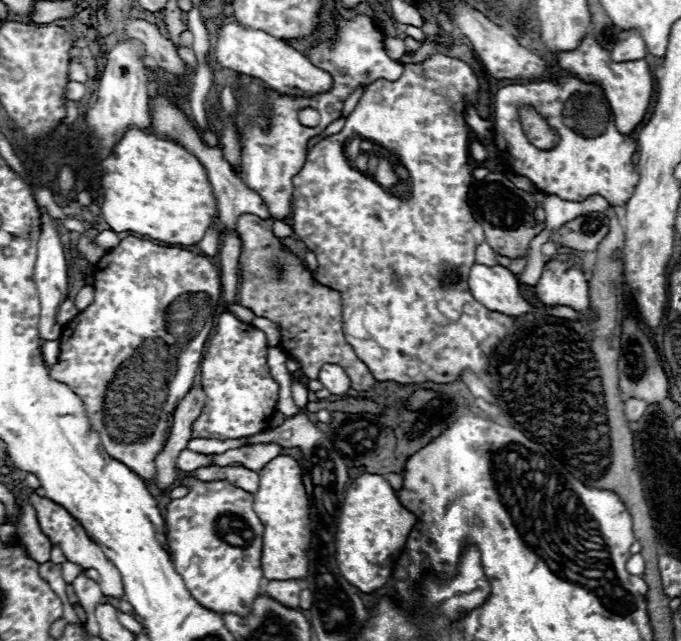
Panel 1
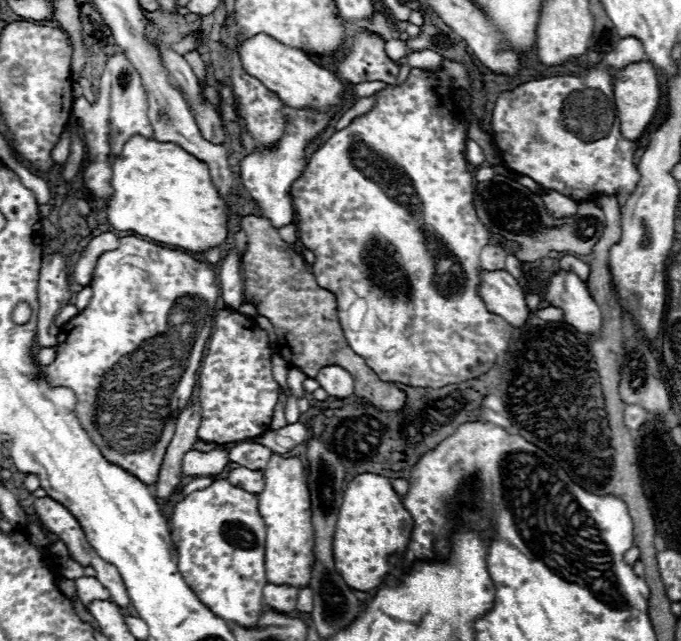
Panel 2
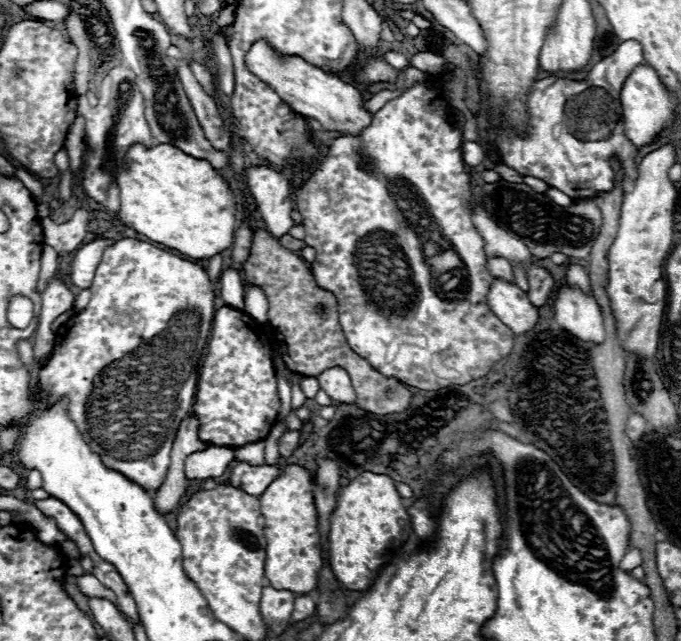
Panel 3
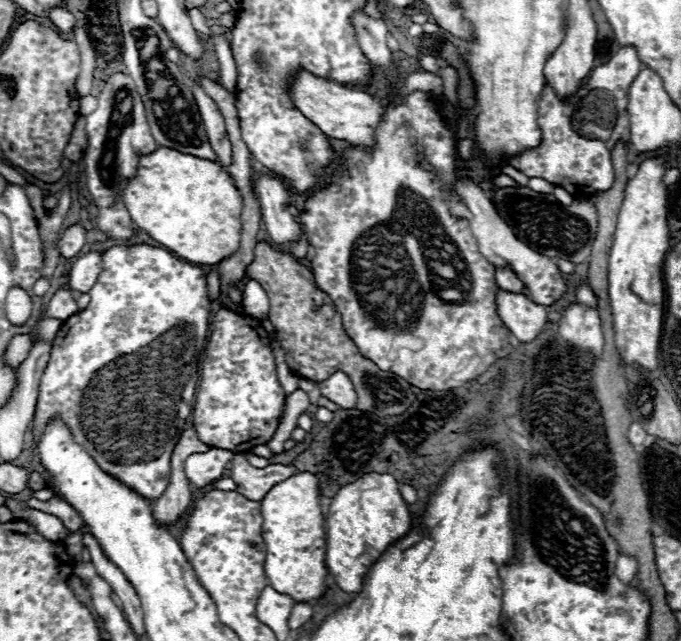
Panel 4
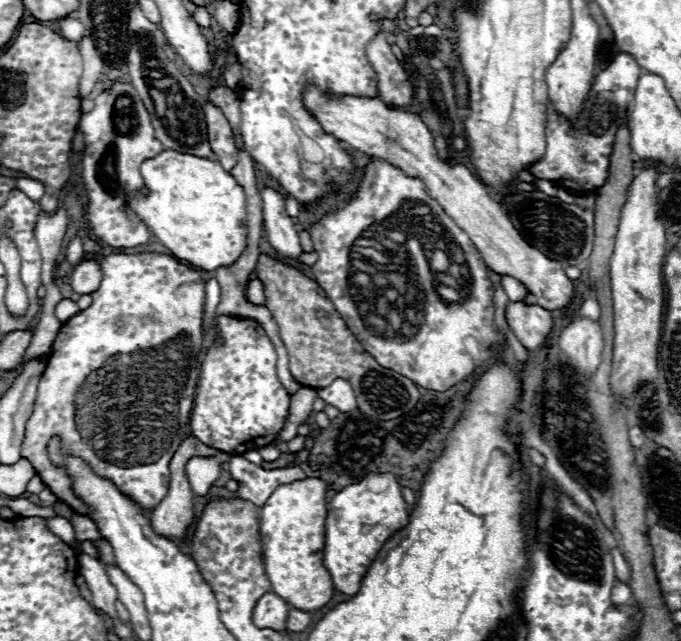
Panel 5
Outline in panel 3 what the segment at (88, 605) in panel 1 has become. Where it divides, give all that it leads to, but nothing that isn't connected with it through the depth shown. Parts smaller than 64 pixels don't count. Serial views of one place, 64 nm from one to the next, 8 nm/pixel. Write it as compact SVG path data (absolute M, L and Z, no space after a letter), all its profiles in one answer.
M92 574L78 576L78 578L76 578L76 584L78 584L80 592L82 592L86 598L106 598L106 600L116 602L114 592L110 592L108 588L104 588Z

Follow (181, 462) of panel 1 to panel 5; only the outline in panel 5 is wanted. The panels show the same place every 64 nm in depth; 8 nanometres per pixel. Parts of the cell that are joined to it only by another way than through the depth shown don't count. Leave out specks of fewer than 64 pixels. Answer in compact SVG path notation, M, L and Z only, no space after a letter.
M216 452L216 456L194 456L186 464L186 476L190 480L192 492L196 496L204 496L214 480L220 476L222 464L228 462L232 456L228 452Z

